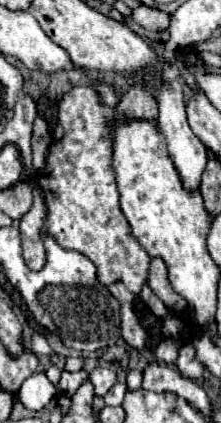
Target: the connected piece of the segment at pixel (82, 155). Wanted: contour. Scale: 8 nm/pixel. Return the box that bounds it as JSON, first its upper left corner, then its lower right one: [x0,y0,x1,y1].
[35,87,151,349]

